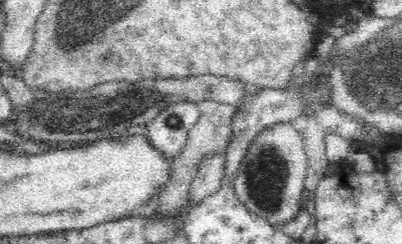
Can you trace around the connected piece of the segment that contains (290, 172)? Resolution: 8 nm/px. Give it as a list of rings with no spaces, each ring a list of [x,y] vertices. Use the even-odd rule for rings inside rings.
[[[291,123],[275,124],[251,143],[237,176],[234,191],[238,199],[253,213],[264,218],[269,224],[281,228],[295,220],[301,210],[301,194],[307,178],[307,155],[304,135]]]

